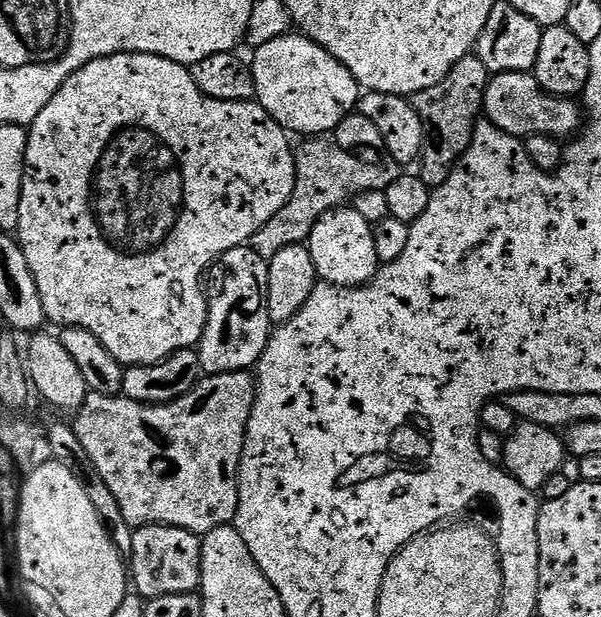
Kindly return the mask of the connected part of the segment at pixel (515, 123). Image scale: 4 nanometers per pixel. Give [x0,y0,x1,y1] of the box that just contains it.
[483,73,585,139]

